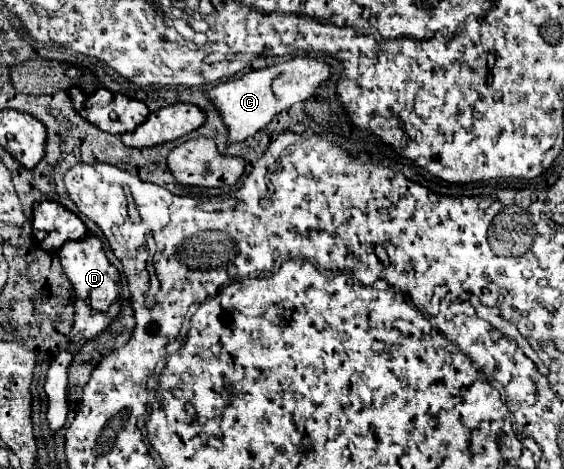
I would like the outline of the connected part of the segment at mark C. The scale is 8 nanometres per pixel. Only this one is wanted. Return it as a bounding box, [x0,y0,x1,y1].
[207,56,329,142]

